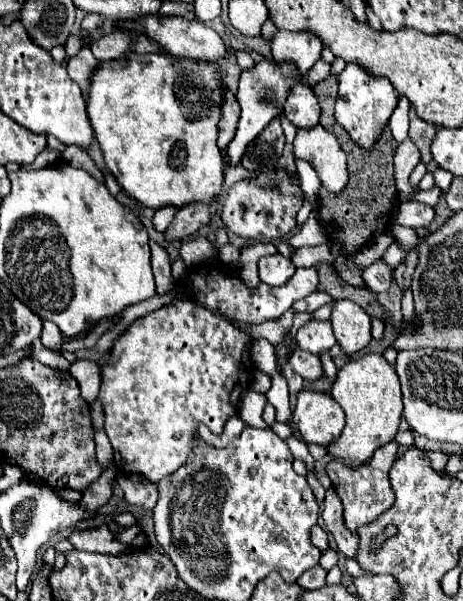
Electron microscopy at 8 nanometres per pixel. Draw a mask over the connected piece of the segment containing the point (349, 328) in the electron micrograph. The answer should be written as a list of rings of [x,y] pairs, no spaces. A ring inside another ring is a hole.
[[[335,301],[331,311],[337,343],[347,351],[361,351],[371,341],[371,317],[353,301]]]

